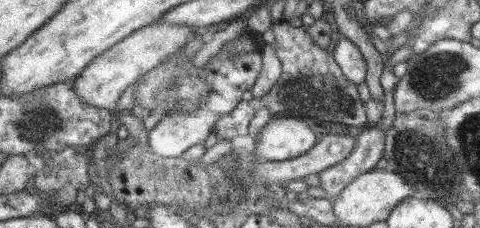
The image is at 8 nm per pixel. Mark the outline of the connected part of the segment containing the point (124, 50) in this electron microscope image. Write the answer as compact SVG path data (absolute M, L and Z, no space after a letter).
M163 23L135 29L122 38L122 41L106 49L98 57L94 57L82 69L72 85L74 94L80 98L82 103L88 103L88 106L114 111L116 101L123 91L138 81L142 75L146 75L150 69L160 65L168 55L182 49L186 44L185 38L194 30L194 27L187 25L164 25Z

